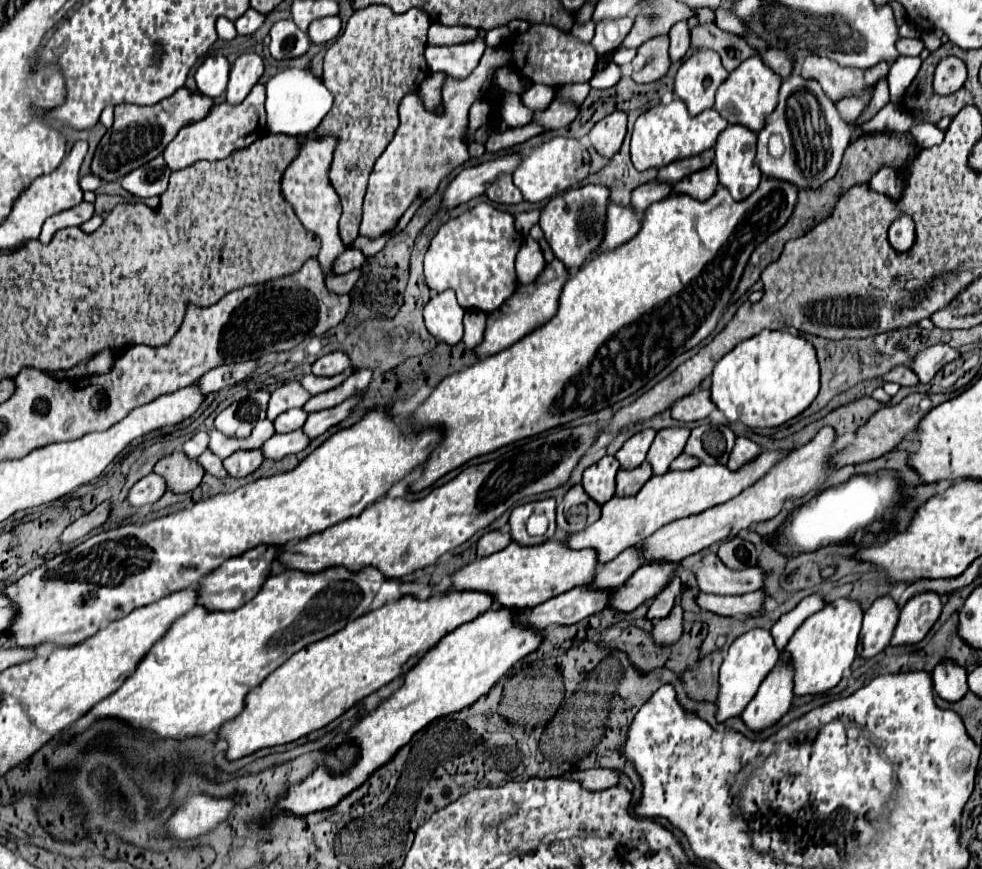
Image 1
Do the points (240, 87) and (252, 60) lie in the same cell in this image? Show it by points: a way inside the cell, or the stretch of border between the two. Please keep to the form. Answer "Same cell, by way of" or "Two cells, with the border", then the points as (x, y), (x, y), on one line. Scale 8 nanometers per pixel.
Same cell, by way of (248, 74)

